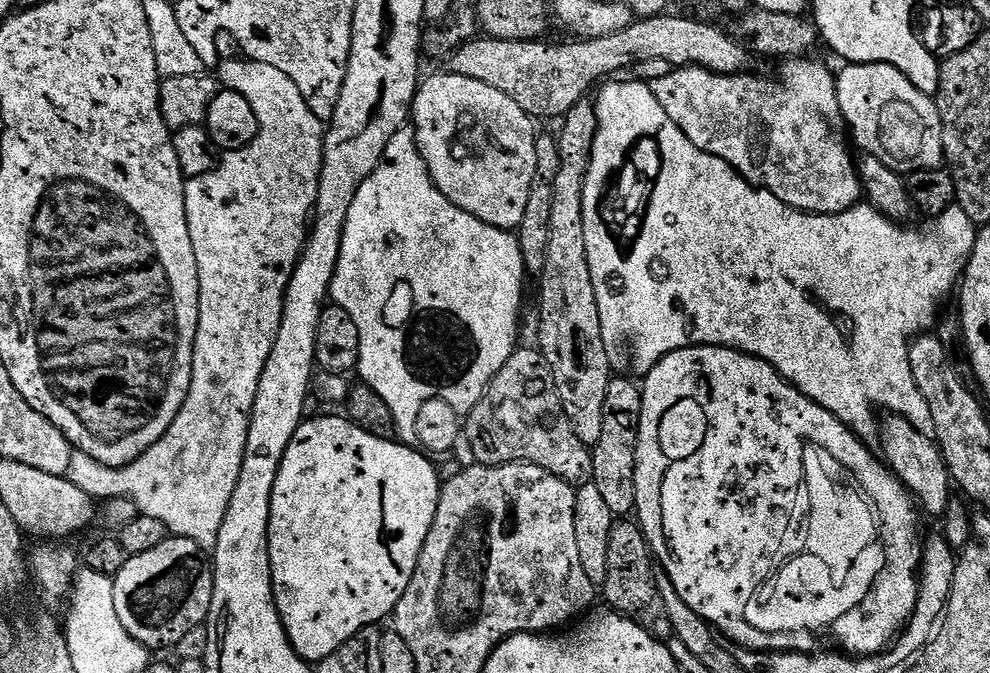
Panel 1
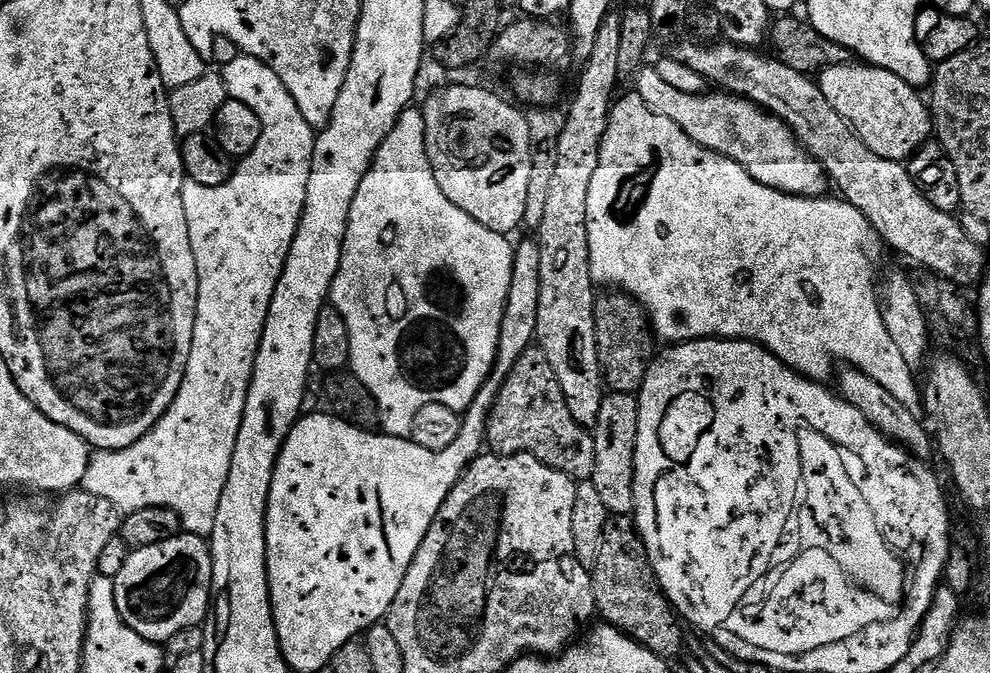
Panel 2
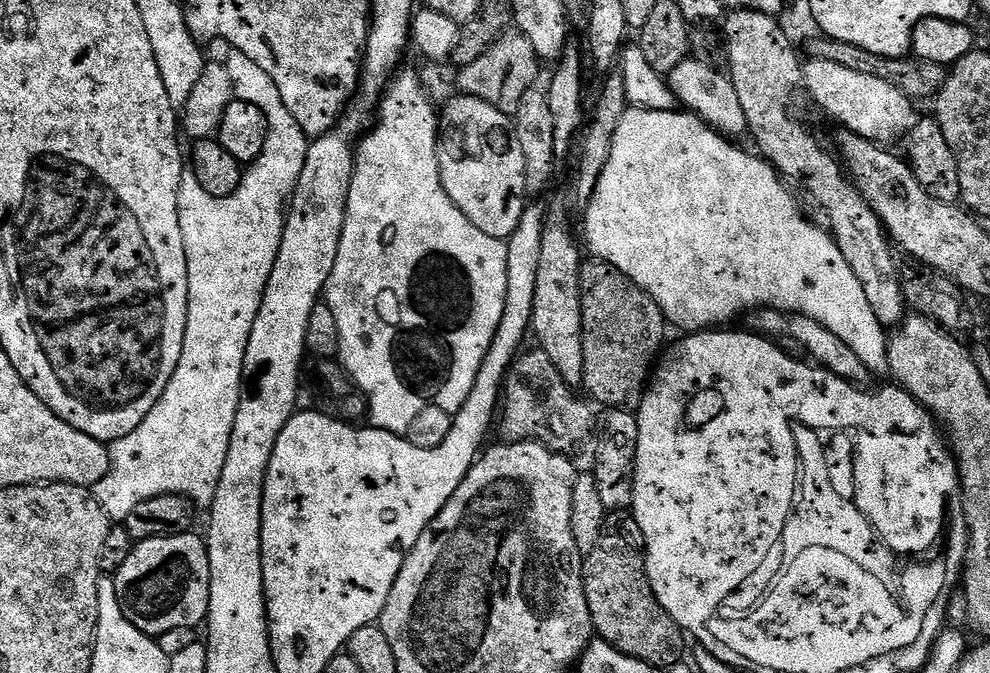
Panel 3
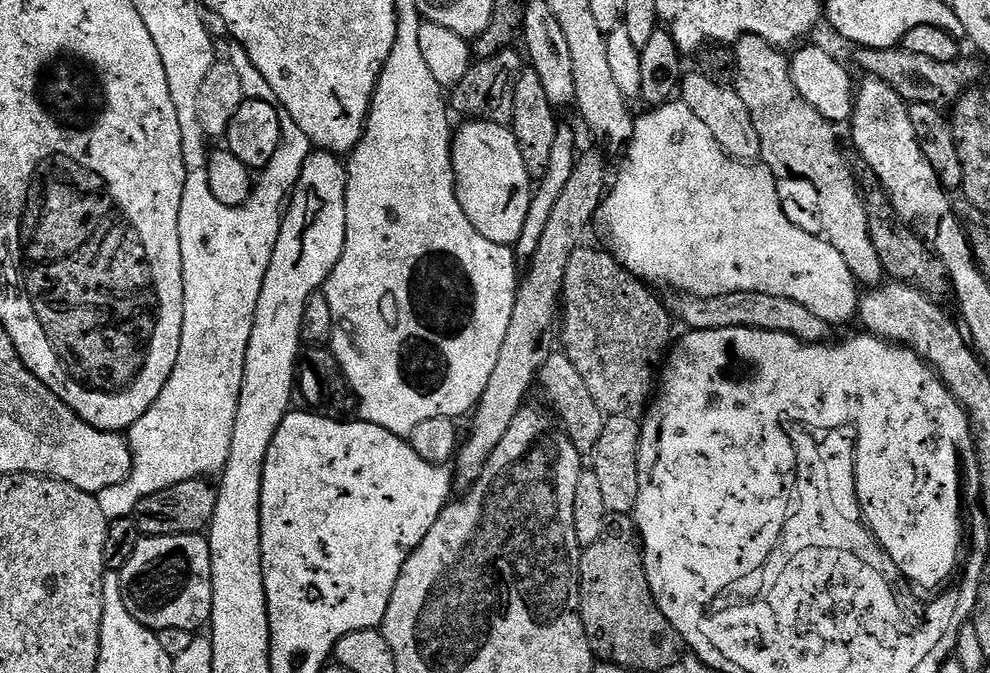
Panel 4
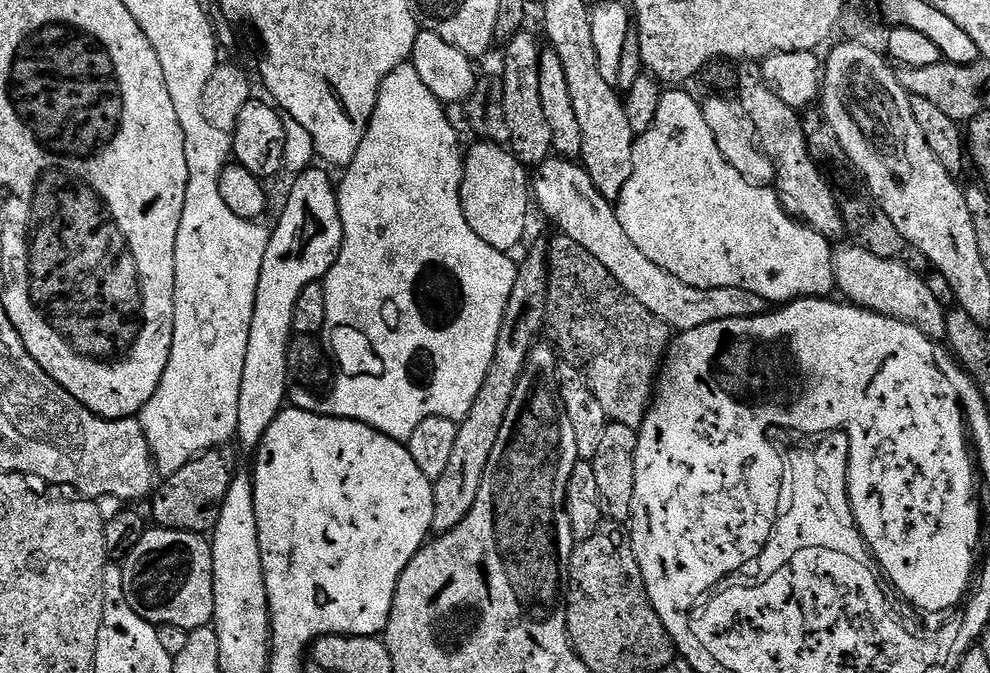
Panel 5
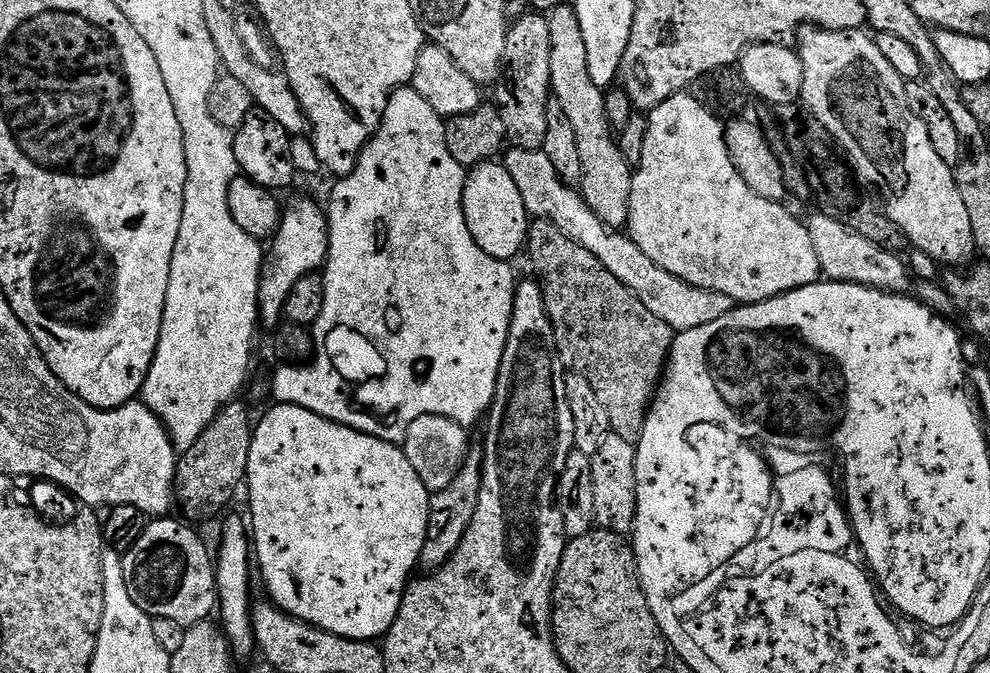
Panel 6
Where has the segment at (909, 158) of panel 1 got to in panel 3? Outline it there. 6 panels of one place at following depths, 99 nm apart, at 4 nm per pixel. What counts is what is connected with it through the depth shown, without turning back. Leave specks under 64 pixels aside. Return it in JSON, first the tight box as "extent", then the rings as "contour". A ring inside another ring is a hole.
{"extent":[803,58,918,146],"contour":[[[812,58],[803,65],[806,92],[828,116],[840,123],[841,129],[858,134],[867,140],[874,140],[881,146],[891,145],[891,140],[903,141],[918,119],[917,105],[909,100],[902,90],[882,82],[882,78],[870,78],[870,74],[858,74],[855,70],[846,70],[838,62],[826,62]]]}

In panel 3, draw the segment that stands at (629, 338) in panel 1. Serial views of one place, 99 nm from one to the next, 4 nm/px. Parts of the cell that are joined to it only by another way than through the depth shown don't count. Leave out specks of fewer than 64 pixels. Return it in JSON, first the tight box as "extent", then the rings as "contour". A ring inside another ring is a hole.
{"extent":[584,106,889,374],"contour":[[[629,106],[618,122],[618,130],[614,136],[614,150],[610,150],[610,162],[606,162],[606,170],[596,188],[595,195],[587,203],[588,214],[584,218],[584,232],[588,235],[588,248],[597,261],[604,261],[626,274],[639,286],[662,310],[665,321],[676,328],[685,328],[688,334],[695,334],[705,330],[716,330],[721,326],[728,326],[731,320],[736,320],[740,315],[751,314],[757,308],[777,308],[783,312],[797,312],[806,318],[814,318],[814,322],[822,322],[830,334],[838,334],[858,358],[873,374],[887,373],[888,367],[888,342],[889,333],[884,325],[874,318],[874,310],[870,310],[870,301],[862,290],[862,282],[854,278],[854,270],[850,270],[850,262],[842,258],[842,250],[838,250],[836,239],[831,232],[825,230],[819,223],[811,224],[804,217],[798,201],[792,197],[793,189],[782,179],[779,172],[759,155],[751,156],[739,148],[739,143],[733,142],[729,137],[709,127],[699,116],[687,110],[673,110],[659,112],[645,108]]]}

